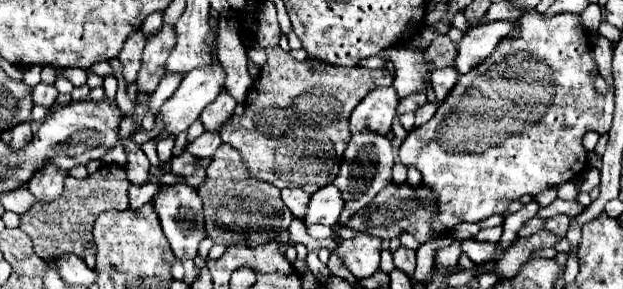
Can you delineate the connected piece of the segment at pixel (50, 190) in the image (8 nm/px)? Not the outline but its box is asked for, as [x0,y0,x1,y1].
[28,166,66,202]

